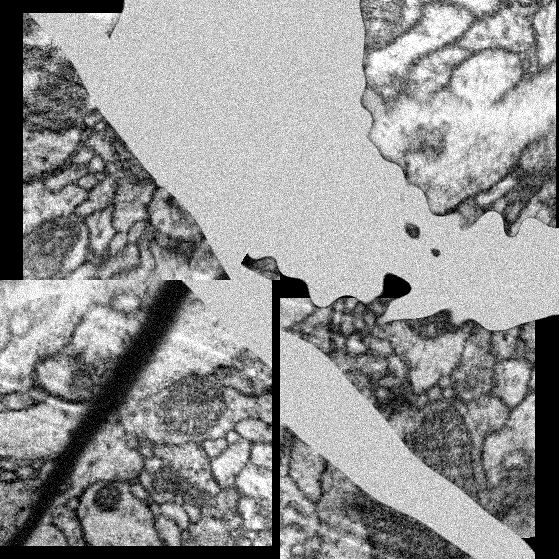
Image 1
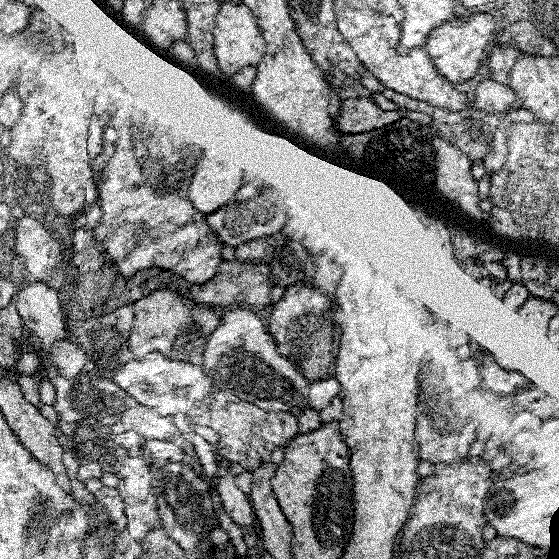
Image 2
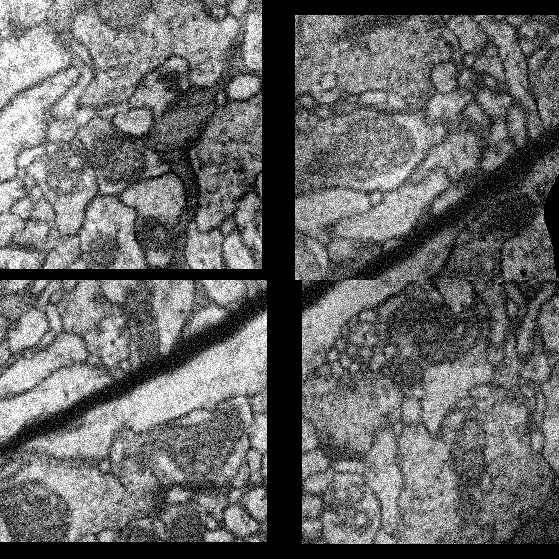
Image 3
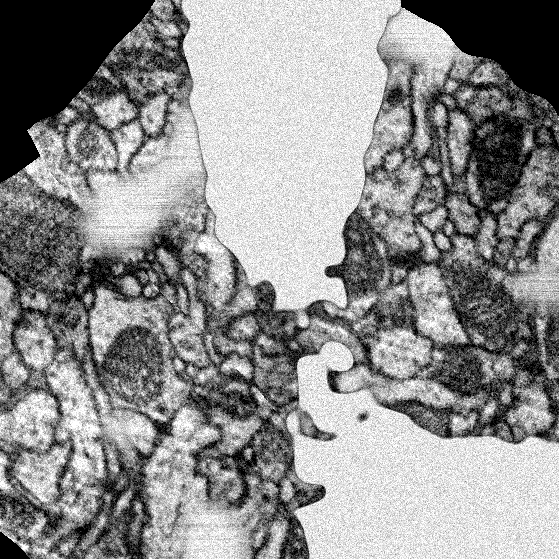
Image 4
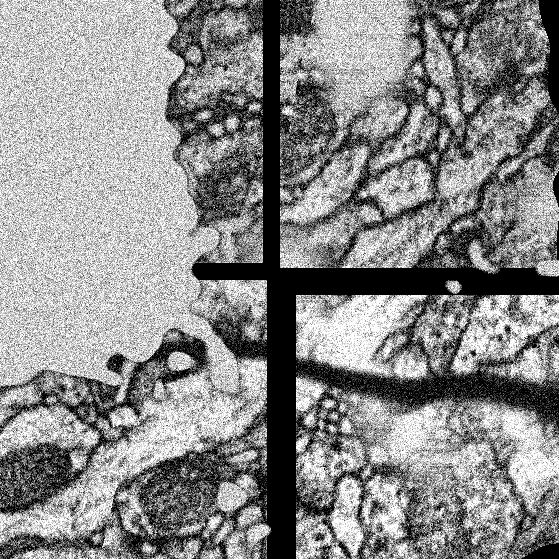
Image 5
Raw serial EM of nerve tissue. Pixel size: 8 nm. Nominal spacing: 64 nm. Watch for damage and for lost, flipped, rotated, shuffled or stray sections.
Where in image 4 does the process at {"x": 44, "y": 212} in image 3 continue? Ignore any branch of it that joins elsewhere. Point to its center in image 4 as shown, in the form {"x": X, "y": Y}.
{"x": 485, "y": 239}

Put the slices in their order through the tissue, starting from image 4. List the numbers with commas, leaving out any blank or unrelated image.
4, 1, 2, 5, 3

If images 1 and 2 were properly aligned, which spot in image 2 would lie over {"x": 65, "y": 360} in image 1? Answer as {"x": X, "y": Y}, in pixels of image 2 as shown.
{"x": 306, "y": 534}

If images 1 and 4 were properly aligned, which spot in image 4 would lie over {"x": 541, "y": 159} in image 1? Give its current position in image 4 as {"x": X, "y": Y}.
{"x": 123, "y": 522}

